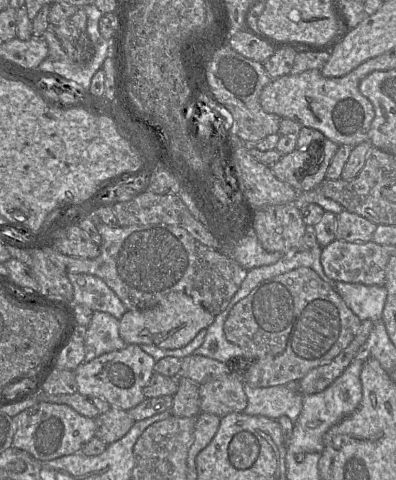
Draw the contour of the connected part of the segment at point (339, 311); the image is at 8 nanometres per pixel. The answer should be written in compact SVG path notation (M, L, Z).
M299 267L287 273L280 274L268 280L261 282L255 287L248 296L239 301L230 311L225 323L224 333L226 339L238 345L244 351L242 361L234 365L229 363L230 368L236 373L241 373L243 376L244 384L248 384L255 388L265 388L278 385L286 385L288 383L297 383L302 379L310 370L318 366L330 363L337 355L339 355L355 338L361 320L349 309L340 295L331 287L327 282L322 280L320 276L311 268Z

